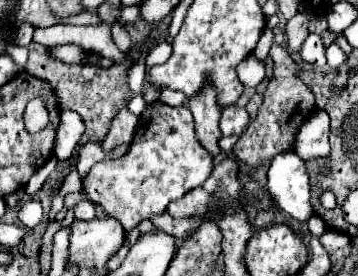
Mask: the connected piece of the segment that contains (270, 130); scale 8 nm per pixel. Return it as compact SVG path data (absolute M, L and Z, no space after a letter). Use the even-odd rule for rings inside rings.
M272 45L268 57L274 61L274 75L264 91L264 103L258 109L256 119L250 123L246 133L238 137L238 143L232 149L234 157L248 169L260 169L266 161L272 161L276 155L294 151L300 125L316 111L316 97L310 87L300 79L302 67L290 57L286 47Z

